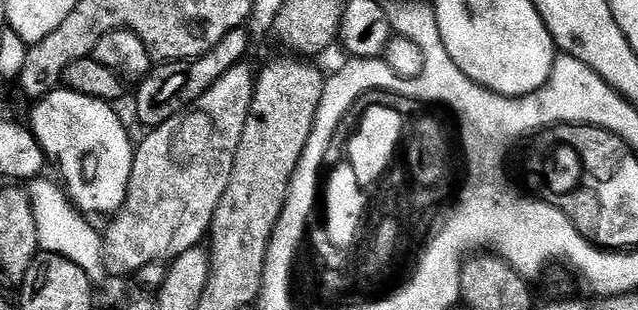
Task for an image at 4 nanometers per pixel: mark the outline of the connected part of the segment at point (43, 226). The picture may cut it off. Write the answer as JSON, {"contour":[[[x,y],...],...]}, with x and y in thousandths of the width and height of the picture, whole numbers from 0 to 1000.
{"contour":[[[56,574],[45,603],[63,800],[82,823],[100,823],[103,835],[133,868],[133,881],[143,903],[160,903],[165,887],[165,877],[161,881],[165,832],[160,816],[157,748],[154,742],[149,748],[143,735],[143,719],[136,710],[141,703],[107,642],[103,613],[85,574],[83,581],[71,574]]]}

